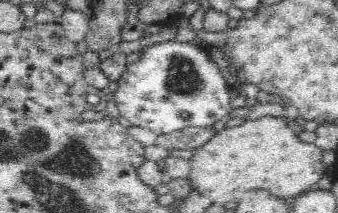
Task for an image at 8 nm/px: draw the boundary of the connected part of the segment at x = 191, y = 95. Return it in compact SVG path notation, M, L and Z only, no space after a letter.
M166 41L145 47L139 59L130 63L117 80L119 87L111 99L117 105L119 114L127 118L132 125L148 128L156 134L170 134L186 127L204 128L219 123L228 114L230 107L230 87L220 68L210 58L209 53L195 45L194 42L184 43Z

